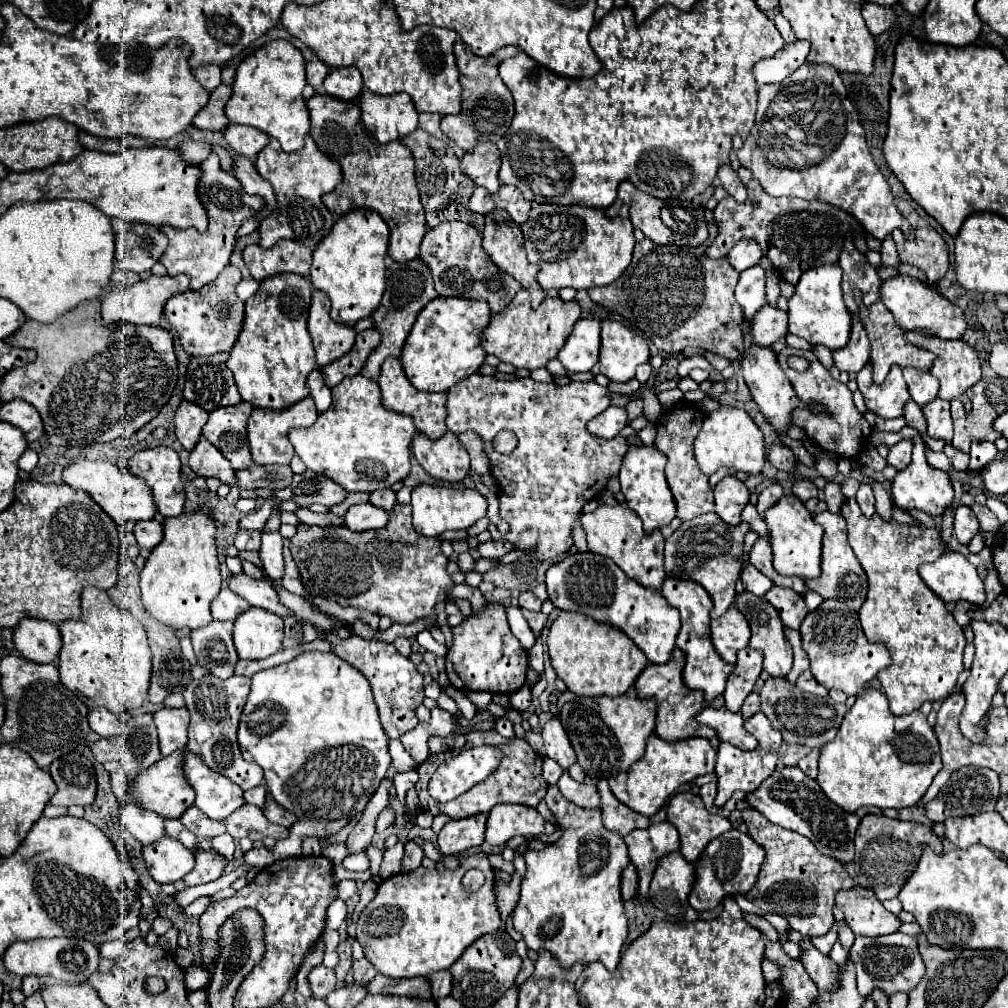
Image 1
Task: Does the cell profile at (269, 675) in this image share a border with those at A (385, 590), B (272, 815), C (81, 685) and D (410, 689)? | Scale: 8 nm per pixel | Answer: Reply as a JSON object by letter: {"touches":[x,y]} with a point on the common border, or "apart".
{"A":"apart","B":{"touches":[284,809]},"C":"apart","D":{"touches":[370,689]}}

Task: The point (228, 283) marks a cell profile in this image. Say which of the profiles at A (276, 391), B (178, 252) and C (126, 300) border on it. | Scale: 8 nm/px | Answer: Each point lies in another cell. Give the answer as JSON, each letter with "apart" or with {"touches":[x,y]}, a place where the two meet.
{"A":{"touches":[240,328]},"B":{"touches":[211,281]},"C":{"touches":[167,301]}}

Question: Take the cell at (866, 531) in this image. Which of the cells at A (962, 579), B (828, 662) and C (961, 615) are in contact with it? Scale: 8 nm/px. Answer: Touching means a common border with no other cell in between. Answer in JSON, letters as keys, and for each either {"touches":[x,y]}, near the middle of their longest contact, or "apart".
{"A":{"touches":[925,582]},"B":{"touches":[875,640]},"C":{"touches":[956,621]}}

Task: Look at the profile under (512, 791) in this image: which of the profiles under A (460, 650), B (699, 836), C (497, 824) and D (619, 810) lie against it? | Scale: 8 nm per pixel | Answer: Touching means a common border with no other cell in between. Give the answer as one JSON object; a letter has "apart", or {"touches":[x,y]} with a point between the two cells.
{"A":"apart","B":"apart","C":{"touches":[511,803]},"D":"apart"}

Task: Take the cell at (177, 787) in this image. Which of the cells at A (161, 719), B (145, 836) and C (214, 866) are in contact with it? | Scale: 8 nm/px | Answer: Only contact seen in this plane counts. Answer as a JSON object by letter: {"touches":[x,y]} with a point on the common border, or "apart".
{"A":{"touches":[172,752]},"B":{"touches":[152,811]},"C":"apart"}

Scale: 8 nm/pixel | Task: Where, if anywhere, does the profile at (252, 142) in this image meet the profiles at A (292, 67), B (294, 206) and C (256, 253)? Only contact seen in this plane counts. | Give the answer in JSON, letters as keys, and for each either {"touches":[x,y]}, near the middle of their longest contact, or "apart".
{"A":{"touches":[252,127]},"B":{"touches":[261,149]},"C":"apart"}

